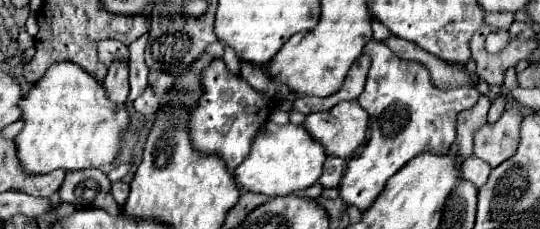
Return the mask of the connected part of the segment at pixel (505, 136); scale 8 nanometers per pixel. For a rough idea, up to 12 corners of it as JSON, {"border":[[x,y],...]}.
{"border":[[504,110],[474,134],[474,156],[492,168],[512,158],[524,114]]}

